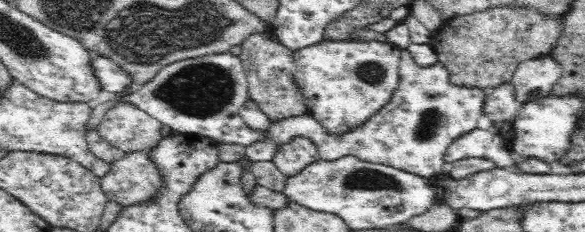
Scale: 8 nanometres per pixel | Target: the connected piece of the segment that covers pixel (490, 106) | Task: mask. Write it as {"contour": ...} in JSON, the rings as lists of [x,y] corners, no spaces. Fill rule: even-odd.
{"contour":[[[505,82],[496,88],[484,90],[486,101],[484,114],[493,121],[489,130],[498,133],[502,123],[506,120],[513,120],[521,111],[521,103],[515,97],[515,86],[513,82]]]}

